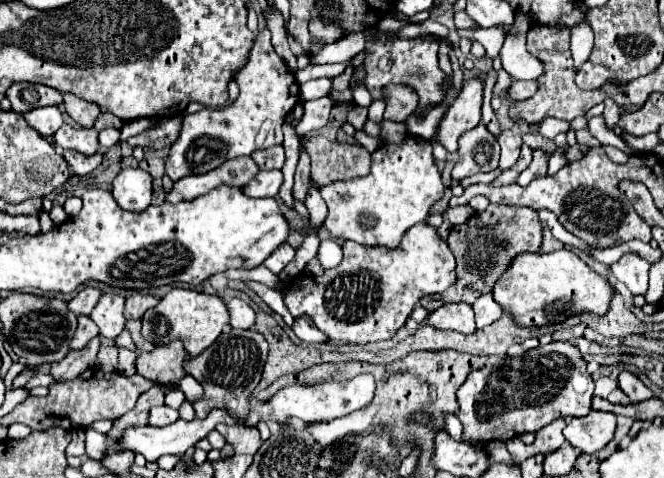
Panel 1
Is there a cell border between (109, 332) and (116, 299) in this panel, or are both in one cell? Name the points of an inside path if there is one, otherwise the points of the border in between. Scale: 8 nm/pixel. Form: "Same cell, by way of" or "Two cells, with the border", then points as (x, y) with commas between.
Same cell, by way of (114, 308)

